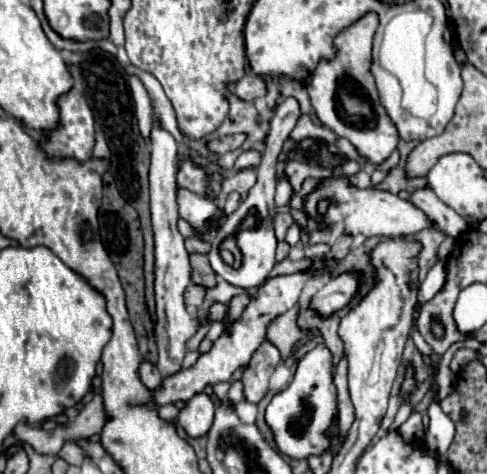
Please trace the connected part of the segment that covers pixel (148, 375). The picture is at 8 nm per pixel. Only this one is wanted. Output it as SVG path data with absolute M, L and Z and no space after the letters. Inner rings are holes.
M141 362L141 368L139 368L139 376L141 376L141 382L151 388L151 390L161 390L161 384L163 384L163 378L157 370L155 364L149 364L149 362Z

